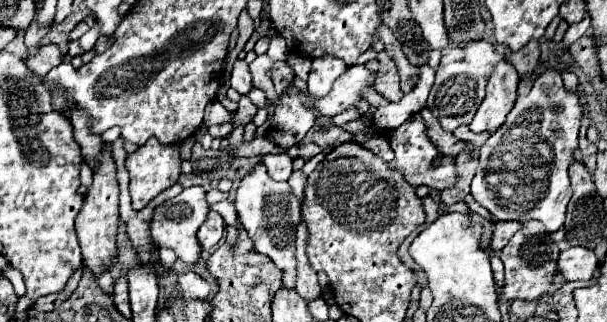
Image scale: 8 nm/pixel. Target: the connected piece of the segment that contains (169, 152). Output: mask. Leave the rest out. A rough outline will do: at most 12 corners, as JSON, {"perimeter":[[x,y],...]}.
{"perimeter":[[149,139],[127,157],[133,209],[181,175],[179,147]]}

